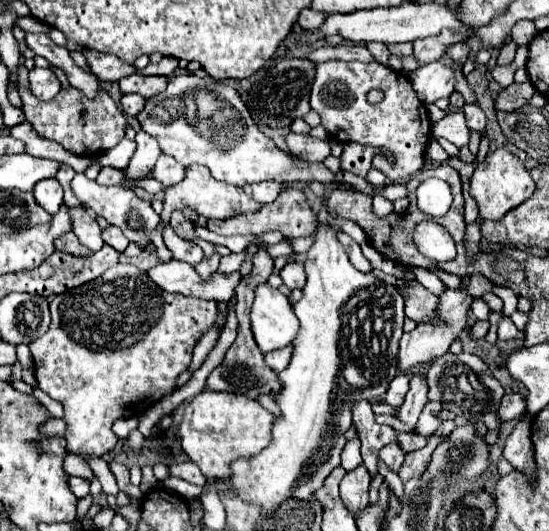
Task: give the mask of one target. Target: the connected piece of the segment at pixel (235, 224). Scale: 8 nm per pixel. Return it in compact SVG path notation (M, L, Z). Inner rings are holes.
M285 188L285 190L281 190L281 194L277 196L275 202L261 206L257 212L233 216L227 220L207 220L207 228L211 232L223 234L223 236L233 236L233 234L255 234L255 236L259 236L259 234L269 232L269 230L279 230L287 238L299 238L299 236L309 236L315 232L317 214L311 210L311 206L307 204L307 198L301 190Z

